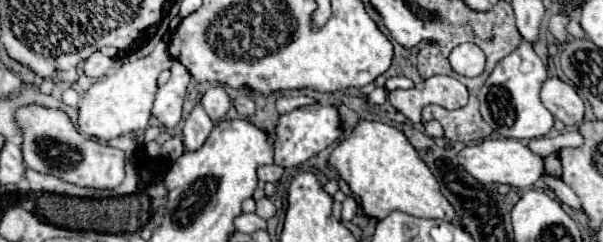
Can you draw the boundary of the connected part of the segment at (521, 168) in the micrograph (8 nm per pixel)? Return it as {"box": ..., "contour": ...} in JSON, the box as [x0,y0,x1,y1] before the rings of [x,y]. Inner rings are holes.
{"box":[460,139,546,189],"contour":[[[484,139],[478,145],[464,147],[460,151],[460,165],[482,183],[508,183],[518,189],[532,187],[546,173],[544,157],[530,151],[528,145],[518,139]]]}

